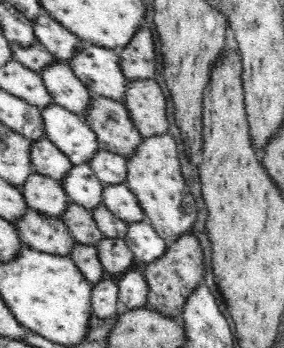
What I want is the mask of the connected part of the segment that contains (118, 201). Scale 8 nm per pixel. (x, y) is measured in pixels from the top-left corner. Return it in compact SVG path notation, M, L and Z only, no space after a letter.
M127 183L103 184L103 189L103 205L117 218L127 224L147 220L145 213L138 205L137 196L130 191Z

